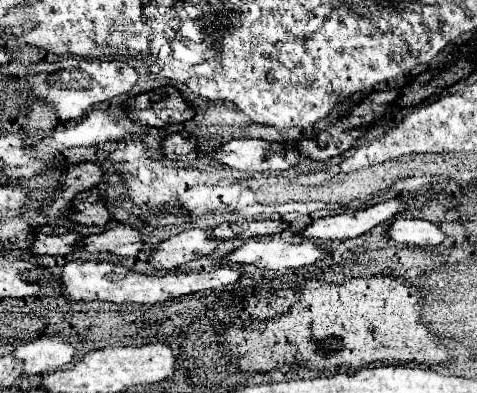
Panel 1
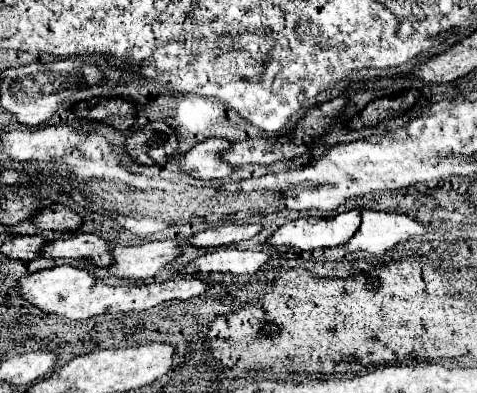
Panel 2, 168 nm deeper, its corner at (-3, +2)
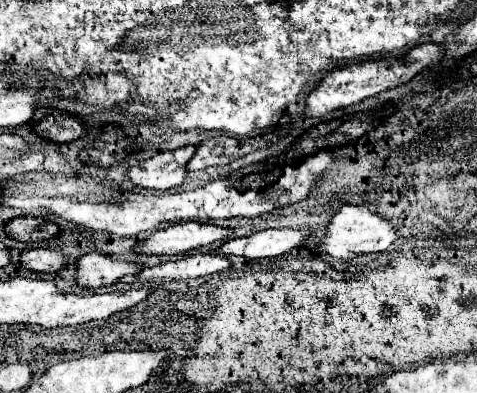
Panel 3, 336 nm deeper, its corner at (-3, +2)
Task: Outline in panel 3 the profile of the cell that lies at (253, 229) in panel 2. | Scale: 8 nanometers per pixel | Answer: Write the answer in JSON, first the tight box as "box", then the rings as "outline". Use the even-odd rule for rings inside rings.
{"box":[133,223,229,255],"outline":[[[175,223],[155,231],[151,237],[133,247],[133,253],[145,255],[183,255],[229,237],[229,229],[203,223]]]}

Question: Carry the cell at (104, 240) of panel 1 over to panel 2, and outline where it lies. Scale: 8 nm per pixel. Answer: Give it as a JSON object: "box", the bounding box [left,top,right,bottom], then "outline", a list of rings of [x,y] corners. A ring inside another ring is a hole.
{"box":[43,233,113,267],"outline":[[[75,233],[65,239],[57,239],[45,245],[43,257],[51,259],[85,259],[97,267],[109,267],[113,261],[113,243],[101,239],[95,233]]]}

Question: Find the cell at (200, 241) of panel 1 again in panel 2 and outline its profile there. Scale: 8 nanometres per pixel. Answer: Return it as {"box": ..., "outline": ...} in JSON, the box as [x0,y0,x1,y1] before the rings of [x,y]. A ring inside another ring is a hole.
{"box":[109,239,183,279],"outline":[[[173,239],[141,243],[133,247],[115,245],[115,261],[109,269],[125,279],[149,279],[167,263],[175,261],[181,249],[183,247],[179,247],[179,243]]]}

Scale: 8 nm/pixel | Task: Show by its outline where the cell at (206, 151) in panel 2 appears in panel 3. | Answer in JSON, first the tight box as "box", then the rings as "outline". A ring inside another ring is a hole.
{"box":[127,147,195,189],"outline":[[[181,147],[175,151],[157,153],[149,159],[141,159],[127,169],[127,177],[141,189],[171,189],[183,183],[187,175],[187,161],[195,153],[195,147]]]}

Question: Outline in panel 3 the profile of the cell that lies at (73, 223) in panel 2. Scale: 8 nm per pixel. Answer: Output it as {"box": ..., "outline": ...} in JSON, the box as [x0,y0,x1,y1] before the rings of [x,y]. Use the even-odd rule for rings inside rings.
{"box":[5,217,59,241],"outline":[[[17,217],[5,225],[5,235],[15,241],[45,241],[59,233],[59,227],[41,217]]]}

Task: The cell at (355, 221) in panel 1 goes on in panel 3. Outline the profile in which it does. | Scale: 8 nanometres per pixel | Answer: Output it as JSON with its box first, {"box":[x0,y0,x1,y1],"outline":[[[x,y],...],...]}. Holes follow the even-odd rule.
{"box":[215,229,309,259],"outline":[[[267,229],[257,231],[247,237],[229,239],[225,241],[215,253],[217,255],[239,255],[247,259],[269,259],[283,255],[295,247],[301,247],[303,241],[309,237],[307,231],[295,229]]]}

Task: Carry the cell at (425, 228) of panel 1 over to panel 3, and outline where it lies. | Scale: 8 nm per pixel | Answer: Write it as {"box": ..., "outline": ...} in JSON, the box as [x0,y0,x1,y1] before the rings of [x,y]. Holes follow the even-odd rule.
{"box":[317,205,397,259],"outline":[[[343,205],[323,227],[323,237],[317,243],[321,251],[327,251],[327,255],[335,259],[351,259],[355,255],[363,253],[381,253],[385,251],[395,239],[397,239],[397,229],[383,217],[367,211],[365,207],[359,205]]]}

